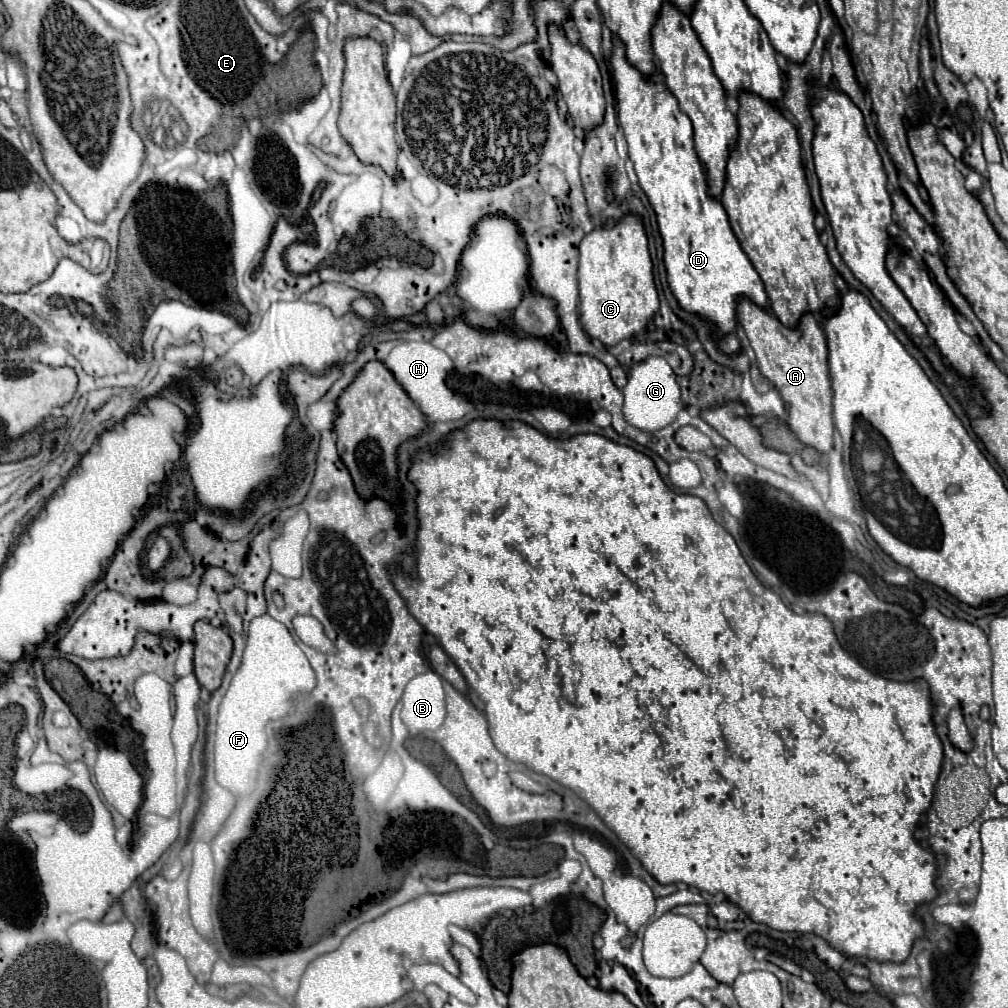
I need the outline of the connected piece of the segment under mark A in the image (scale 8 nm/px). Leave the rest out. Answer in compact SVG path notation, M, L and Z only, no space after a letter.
M740 300L738 322L744 328L758 358L758 370L768 382L774 384L784 404L788 406L790 430L804 446L828 454L834 448L832 386L828 374L828 344L816 316L804 314L800 326L796 330L790 330L768 310L752 304L750 300Z

